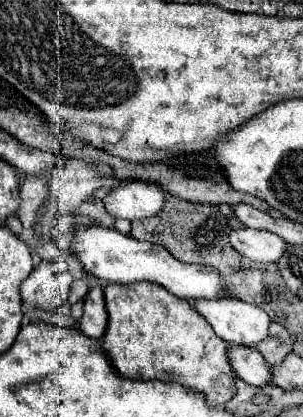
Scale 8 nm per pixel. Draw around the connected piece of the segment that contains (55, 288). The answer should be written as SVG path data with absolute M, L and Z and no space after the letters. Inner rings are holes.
M63 258L39 260L21 286L25 310L37 306L49 312L57 312L57 308L67 302L71 284L73 276Z

